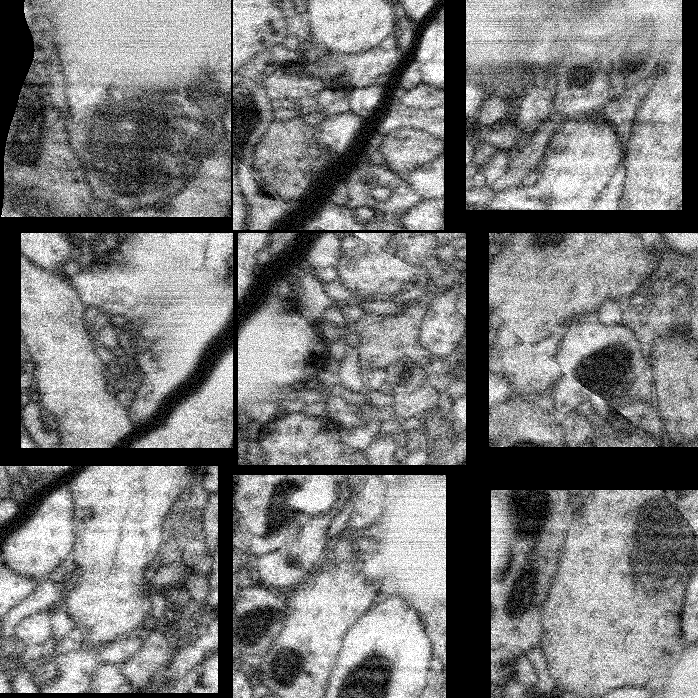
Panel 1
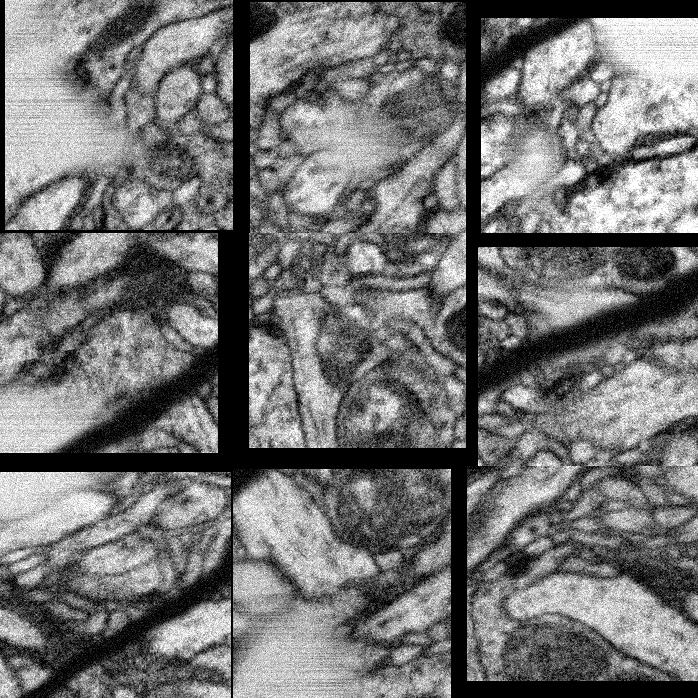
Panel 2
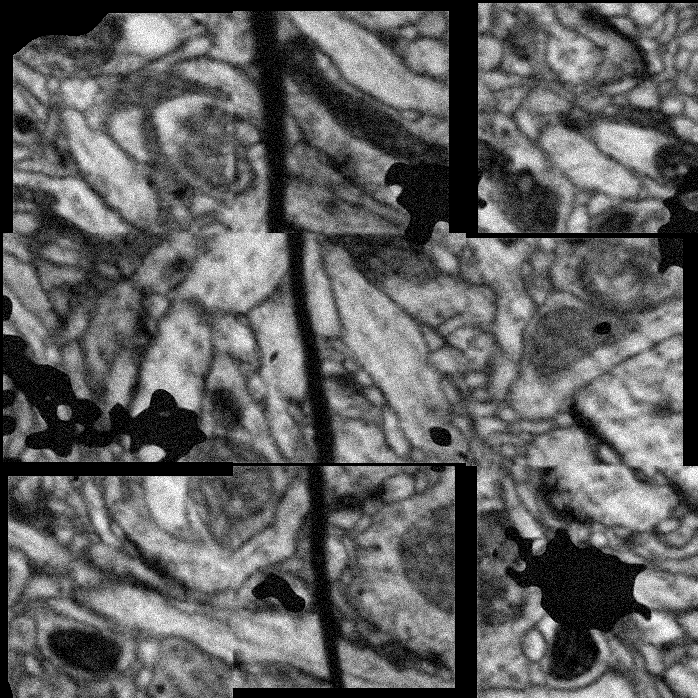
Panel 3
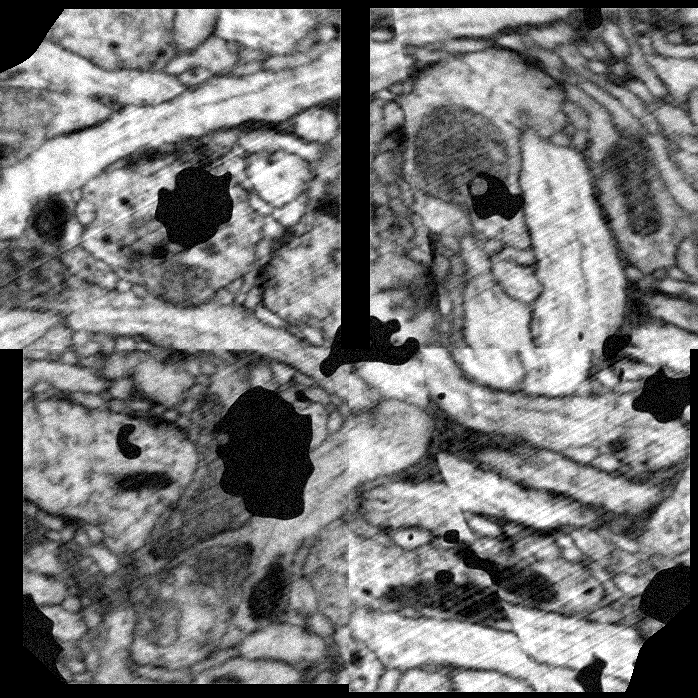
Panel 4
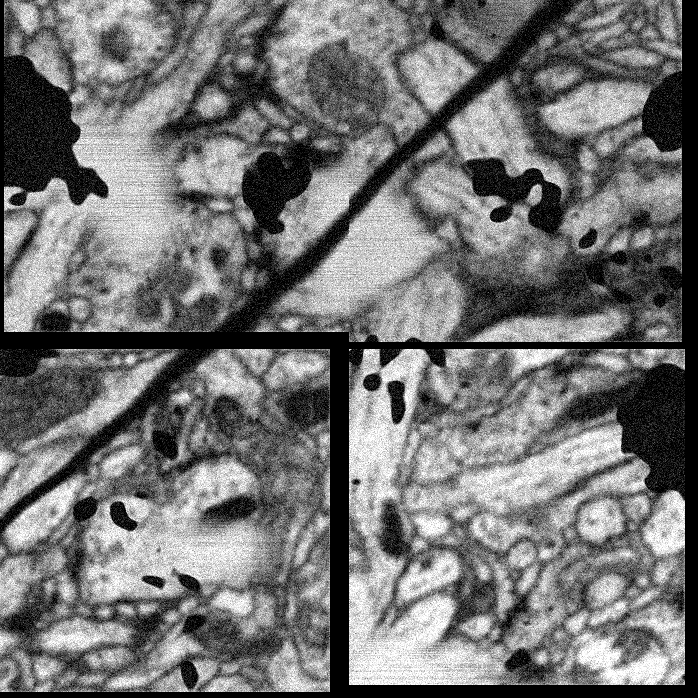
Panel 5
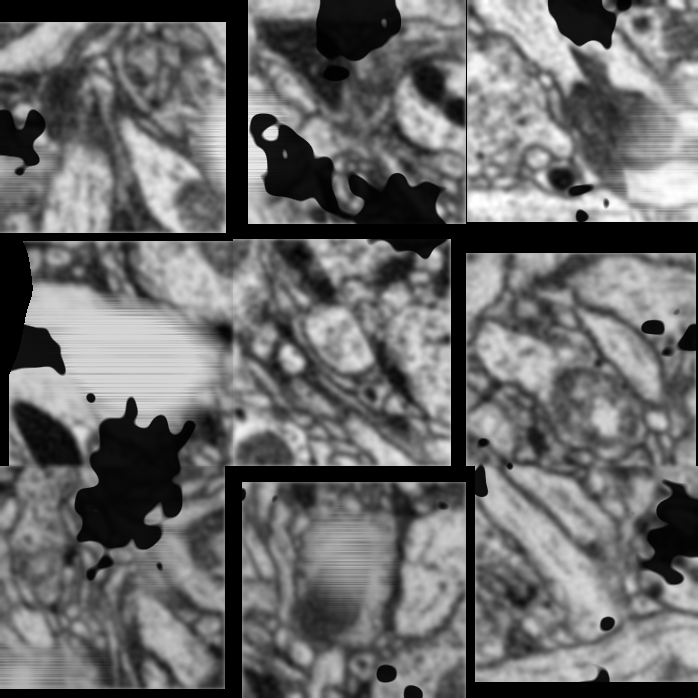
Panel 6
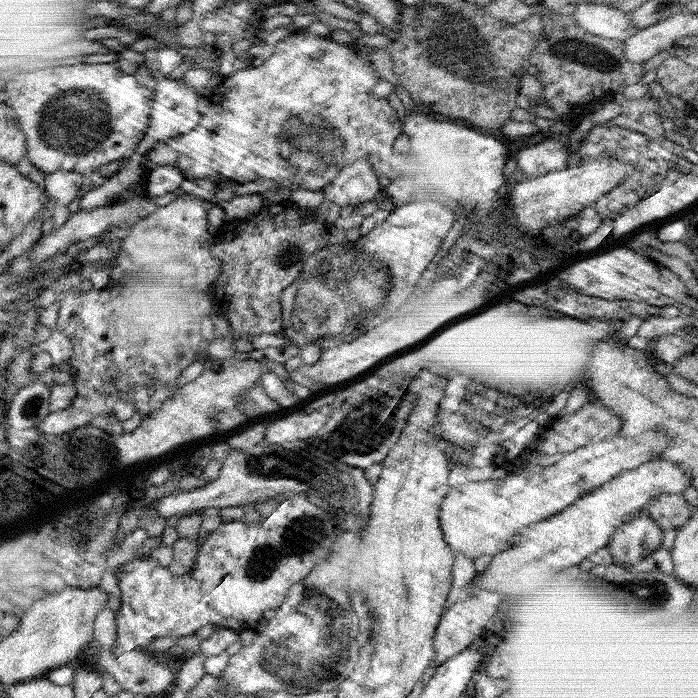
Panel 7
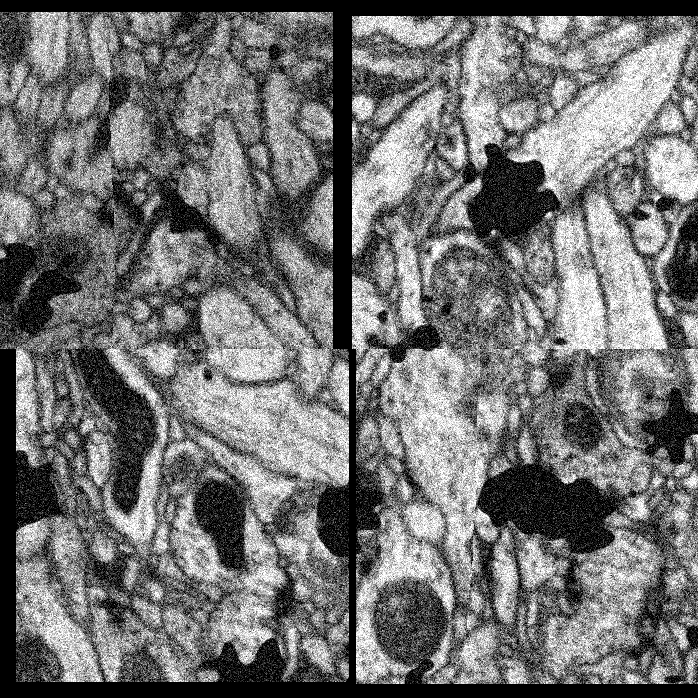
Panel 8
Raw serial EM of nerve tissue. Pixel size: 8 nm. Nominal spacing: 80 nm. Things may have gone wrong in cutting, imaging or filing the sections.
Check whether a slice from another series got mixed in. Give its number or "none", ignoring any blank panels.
1

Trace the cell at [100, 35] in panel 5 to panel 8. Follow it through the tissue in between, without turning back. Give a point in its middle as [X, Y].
[404, 611]

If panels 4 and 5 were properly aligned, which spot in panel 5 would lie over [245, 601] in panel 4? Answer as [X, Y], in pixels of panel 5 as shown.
[379, 553]

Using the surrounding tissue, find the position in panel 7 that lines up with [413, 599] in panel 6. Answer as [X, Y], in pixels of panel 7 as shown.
[434, 124]

